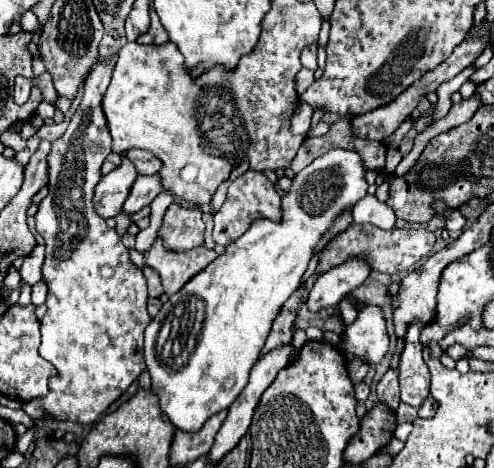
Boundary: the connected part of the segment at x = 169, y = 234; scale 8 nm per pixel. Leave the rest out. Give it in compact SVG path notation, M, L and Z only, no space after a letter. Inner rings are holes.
M172 203L164 215L162 227L158 235L164 239L168 249L186 251L204 243L204 221L202 221L202 207L182 207Z

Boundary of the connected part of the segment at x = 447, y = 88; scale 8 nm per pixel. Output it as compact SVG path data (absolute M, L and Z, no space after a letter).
M472 65L462 70L458 75L450 81L444 82L438 87L436 93L438 95L438 103L436 103L436 111L434 115L438 115L438 119L446 117L452 107L451 96L459 91L462 84L476 71Z

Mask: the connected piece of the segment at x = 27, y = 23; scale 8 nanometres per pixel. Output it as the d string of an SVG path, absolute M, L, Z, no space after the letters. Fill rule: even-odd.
M27 11L20 19L20 24L23 31L28 31L33 33L32 42L38 44L42 34L39 21L36 15L31 11Z

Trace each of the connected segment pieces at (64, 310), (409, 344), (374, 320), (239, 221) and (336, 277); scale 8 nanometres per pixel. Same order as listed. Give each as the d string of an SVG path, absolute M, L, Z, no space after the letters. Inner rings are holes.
M116 55L98 61L84 87L84 97L66 129L66 133L52 143L52 151L48 155L50 169L50 195L40 203L36 213L36 231L46 239L46 261L42 267L42 279L48 283L48 299L46 299L46 315L40 321L42 345L40 355L50 361L58 375L50 377L50 391L43 398L22 402L22 409L34 419L56 419L56 421L74 421L74 423L94 423L102 411L110 407L146 369L144 365L144 329L150 323L150 315L146 311L146 277L144 273L130 261L128 249L122 245L116 229L110 229L106 221L92 207L92 193L96 183L100 181L100 167L104 159L110 155L110 133L106 127L106 119L100 107L102 95L110 83L112 71L116 65Z
M410 325L408 333L404 337L404 349L400 355L400 401L408 403L416 409L424 403L424 399L430 395L430 373L426 367L426 361L422 357L422 343L420 333L426 325Z
M364 307L358 319L346 327L348 341L340 345L348 359L360 357L368 363L378 363L390 347L390 337L386 331L384 311L380 307Z
M246 171L244 175L240 175L238 179L230 181L228 187L228 197L224 201L224 205L214 213L214 241L220 245L228 245L232 241L236 241L242 233L248 231L250 223L254 219L272 219L272 221L280 221L280 195L276 193L274 183L260 171Z
M352 257L352 261L344 261L344 265L332 267L328 273L322 273L308 295L310 311L318 311L320 307L336 307L344 295L358 289L372 273L372 267L364 257Z

